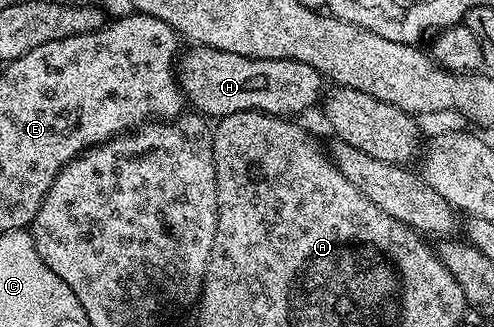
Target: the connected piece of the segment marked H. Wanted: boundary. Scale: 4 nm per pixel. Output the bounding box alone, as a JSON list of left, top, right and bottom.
[176,47,323,118]

